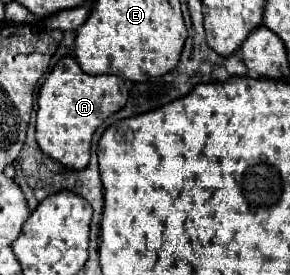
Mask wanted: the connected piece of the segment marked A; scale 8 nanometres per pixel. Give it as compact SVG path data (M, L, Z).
M73 57L61 59L47 75L37 95L35 137L43 153L59 161L67 169L85 169L89 163L89 147L95 129L127 101L125 79L117 75L89 75L81 71Z

